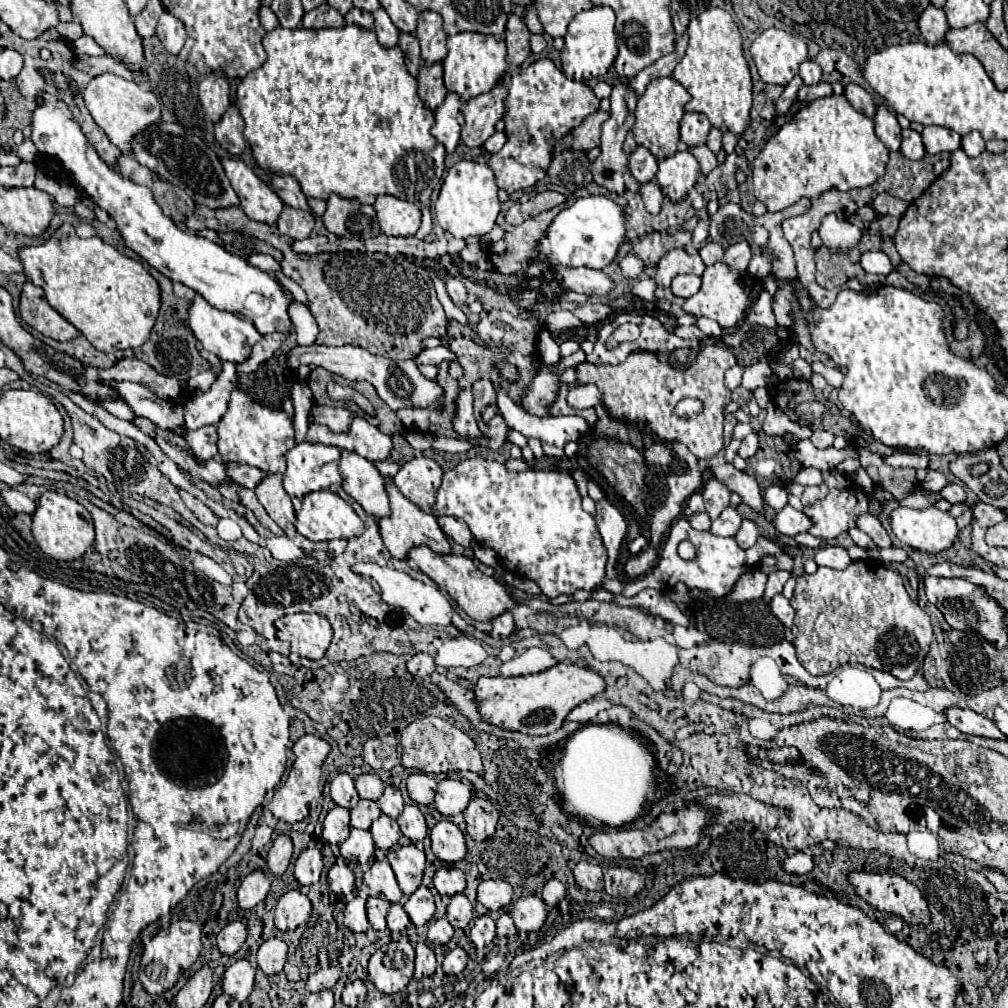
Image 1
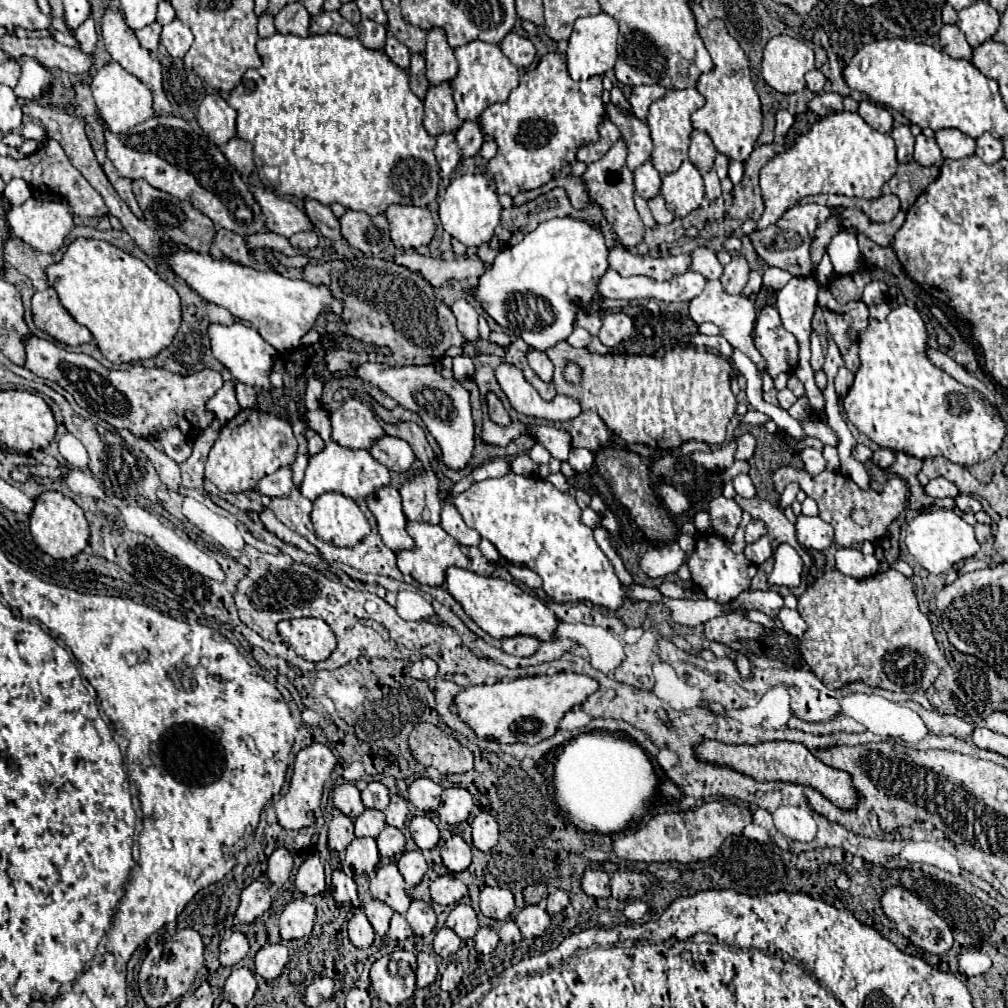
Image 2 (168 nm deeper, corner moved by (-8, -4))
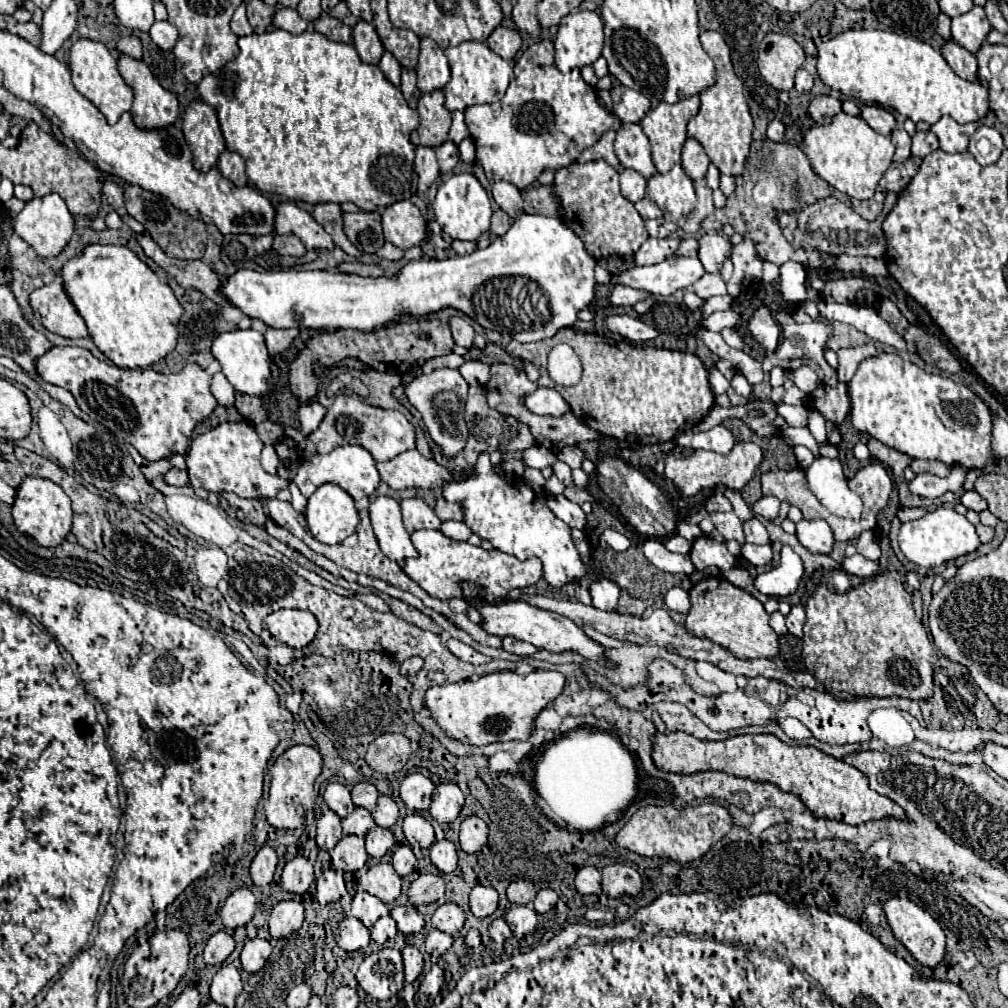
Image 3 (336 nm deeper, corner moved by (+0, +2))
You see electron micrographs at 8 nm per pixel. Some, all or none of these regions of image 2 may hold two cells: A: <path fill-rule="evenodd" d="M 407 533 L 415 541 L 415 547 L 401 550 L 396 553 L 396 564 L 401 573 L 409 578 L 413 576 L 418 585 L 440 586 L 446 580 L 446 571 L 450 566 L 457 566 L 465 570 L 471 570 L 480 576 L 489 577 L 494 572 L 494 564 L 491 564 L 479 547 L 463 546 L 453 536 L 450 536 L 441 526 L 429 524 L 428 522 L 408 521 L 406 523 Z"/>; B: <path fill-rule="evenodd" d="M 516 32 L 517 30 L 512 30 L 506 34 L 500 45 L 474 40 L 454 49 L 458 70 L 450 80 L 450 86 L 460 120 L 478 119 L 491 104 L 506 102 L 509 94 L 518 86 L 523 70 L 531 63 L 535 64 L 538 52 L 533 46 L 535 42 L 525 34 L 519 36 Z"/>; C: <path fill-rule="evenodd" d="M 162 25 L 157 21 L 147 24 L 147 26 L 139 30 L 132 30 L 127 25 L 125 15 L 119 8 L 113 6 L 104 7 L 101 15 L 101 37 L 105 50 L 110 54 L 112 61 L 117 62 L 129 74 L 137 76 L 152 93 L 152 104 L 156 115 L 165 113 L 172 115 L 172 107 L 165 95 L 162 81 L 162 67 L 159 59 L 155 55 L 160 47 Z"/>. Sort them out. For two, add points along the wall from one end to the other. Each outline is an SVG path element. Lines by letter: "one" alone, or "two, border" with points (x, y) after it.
A: one
B: two, border (500, 45), (500, 49), (522, 71)
C: two, border (135, 31), (134, 35), (138, 41), (154, 56)

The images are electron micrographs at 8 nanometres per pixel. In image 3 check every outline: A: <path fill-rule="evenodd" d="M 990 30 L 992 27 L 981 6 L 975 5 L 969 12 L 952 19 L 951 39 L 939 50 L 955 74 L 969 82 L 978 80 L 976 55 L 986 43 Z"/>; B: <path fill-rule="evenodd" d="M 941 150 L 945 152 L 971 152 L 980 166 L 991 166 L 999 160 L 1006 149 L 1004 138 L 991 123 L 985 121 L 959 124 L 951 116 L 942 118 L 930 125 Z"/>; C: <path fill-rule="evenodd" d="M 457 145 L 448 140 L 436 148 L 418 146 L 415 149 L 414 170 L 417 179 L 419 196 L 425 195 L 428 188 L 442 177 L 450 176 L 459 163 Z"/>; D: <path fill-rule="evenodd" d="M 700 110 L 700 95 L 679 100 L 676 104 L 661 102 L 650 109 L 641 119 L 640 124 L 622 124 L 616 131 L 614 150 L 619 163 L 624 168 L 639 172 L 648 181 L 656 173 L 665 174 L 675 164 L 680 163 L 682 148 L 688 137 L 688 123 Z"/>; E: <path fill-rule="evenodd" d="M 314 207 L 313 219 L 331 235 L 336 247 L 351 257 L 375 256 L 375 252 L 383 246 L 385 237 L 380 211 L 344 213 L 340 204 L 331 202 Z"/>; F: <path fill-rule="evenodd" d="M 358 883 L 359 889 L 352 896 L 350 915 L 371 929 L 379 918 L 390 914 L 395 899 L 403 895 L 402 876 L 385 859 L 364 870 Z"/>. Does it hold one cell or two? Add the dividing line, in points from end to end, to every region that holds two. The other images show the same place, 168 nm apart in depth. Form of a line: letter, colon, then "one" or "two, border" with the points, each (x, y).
A: two, border (951, 40), (963, 48), (975, 55)
B: two, border (983, 121), (969, 137), (968, 150)
C: two, border (435, 148), (436, 162), (441, 177)
D: two, border (640, 124), (642, 132), (650, 145), (651, 160), (656, 172)
E: two, border (344, 213), (342, 216), (344, 233), (361, 255)
F: two, border (359, 888), (375, 895), (390, 906)

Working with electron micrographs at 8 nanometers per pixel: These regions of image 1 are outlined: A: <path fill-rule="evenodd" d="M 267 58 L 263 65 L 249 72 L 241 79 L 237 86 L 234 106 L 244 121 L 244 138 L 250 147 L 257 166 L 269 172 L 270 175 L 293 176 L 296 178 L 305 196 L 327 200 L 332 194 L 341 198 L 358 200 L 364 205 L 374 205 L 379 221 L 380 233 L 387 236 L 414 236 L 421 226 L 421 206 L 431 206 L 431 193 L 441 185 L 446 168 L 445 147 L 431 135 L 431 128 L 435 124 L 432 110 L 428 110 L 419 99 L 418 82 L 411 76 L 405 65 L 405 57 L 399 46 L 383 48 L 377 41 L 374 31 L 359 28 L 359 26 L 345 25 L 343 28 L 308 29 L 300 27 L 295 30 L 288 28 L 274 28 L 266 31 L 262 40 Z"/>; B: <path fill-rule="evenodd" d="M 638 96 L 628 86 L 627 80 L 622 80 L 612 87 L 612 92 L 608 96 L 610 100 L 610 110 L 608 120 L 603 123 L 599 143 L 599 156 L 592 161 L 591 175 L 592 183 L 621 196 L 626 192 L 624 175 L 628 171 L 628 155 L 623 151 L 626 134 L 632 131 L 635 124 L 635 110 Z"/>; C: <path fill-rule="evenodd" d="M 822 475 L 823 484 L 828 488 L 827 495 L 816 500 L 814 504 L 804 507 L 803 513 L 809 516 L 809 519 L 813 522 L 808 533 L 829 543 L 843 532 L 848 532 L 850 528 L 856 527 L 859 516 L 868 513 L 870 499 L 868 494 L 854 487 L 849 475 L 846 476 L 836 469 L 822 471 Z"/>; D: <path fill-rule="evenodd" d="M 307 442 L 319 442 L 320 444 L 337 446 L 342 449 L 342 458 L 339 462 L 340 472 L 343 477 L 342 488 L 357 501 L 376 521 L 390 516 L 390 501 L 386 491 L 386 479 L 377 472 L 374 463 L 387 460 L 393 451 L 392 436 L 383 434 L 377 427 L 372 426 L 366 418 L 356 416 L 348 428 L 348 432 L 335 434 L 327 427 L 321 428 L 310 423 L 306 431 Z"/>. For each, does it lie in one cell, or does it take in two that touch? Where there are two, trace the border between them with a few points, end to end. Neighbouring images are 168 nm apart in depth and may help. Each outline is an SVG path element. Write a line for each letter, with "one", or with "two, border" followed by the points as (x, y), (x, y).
A: two, border (374, 204), (375, 199), (379, 195), (389, 194), (420, 206)
B: one
C: one
D: two, border (342, 451), (354, 451), (373, 463)

